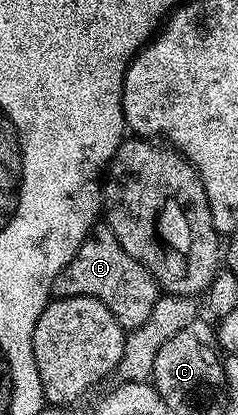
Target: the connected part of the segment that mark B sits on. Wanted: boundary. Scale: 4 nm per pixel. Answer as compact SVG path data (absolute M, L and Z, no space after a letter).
M98 224L90 230L89 235L79 244L79 252L71 256L67 268L55 276L53 298L94 298L99 300L115 316L115 320L127 332L139 328L149 319L159 297L157 281L121 247L115 240L115 232L104 224Z

